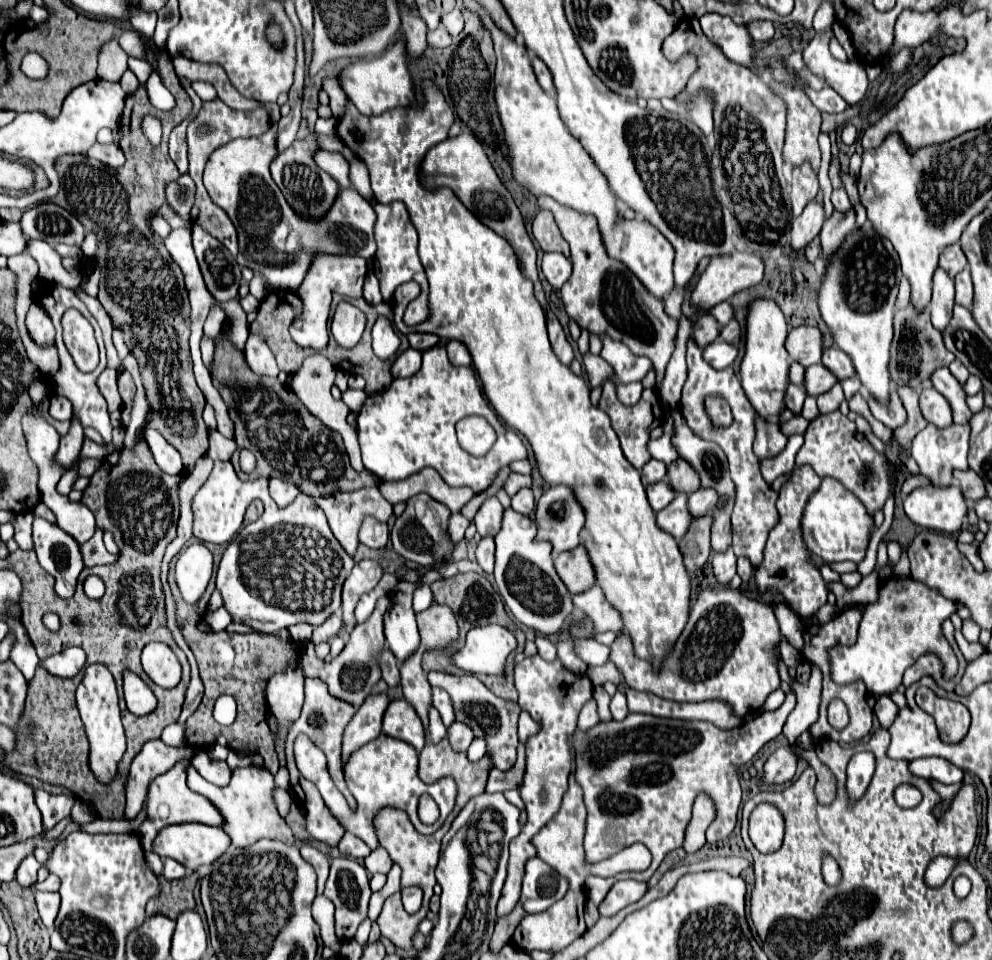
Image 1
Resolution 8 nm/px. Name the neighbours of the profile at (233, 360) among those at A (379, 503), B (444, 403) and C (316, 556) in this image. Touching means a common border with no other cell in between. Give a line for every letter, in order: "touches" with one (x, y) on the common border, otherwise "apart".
A: touches (345, 492)
B: touches (373, 474)
C: touches (307, 493)

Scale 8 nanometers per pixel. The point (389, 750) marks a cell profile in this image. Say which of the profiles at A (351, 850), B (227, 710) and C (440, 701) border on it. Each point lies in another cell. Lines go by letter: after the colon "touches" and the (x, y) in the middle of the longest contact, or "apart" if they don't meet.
A: touches (360, 839)
B: apart
C: apart

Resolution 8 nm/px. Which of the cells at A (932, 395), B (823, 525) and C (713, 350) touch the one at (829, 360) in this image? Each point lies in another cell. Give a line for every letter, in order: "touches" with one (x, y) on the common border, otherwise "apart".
A: apart
B: apart
C: apart

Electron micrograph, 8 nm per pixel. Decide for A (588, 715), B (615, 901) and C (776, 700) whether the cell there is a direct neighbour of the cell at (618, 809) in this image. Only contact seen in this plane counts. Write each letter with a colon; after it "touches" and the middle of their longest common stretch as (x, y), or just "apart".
A: touches (588, 728)
B: touches (617, 881)
C: touches (777, 707)

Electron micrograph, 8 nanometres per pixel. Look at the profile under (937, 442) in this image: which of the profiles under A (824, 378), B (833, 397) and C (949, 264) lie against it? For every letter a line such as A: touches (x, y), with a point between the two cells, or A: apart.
A: apart
B: apart
C: apart

